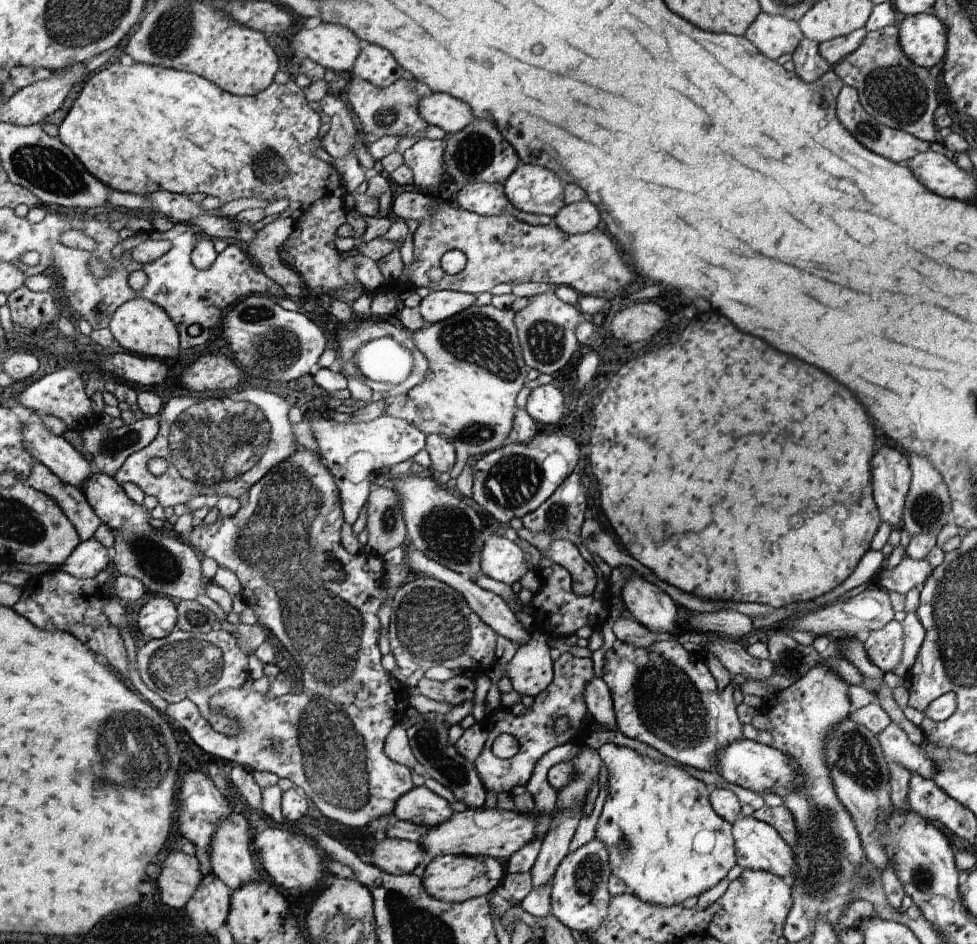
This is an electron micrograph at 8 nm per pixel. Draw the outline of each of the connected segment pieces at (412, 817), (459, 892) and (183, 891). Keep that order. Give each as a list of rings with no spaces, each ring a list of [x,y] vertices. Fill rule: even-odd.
[[[424,785],[410,789],[396,802],[393,810],[394,818],[413,822],[424,827],[433,827],[452,816],[449,802],[430,791]]]
[[[440,855],[434,857],[427,863],[421,881],[425,885],[426,892],[433,899],[447,903],[461,903],[468,901],[474,896],[488,896],[500,880],[505,878],[504,868],[500,866],[498,859],[492,857],[475,856],[469,857],[464,855]]]
[[[172,851],[164,859],[162,872],[158,876],[162,902],[172,908],[182,908],[192,898],[203,878],[194,855],[188,855],[184,851]]]

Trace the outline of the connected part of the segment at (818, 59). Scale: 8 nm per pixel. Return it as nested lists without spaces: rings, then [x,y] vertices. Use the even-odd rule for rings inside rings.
[[[803,38],[800,41],[792,53],[792,58],[797,77],[802,78],[807,83],[813,83],[832,68],[829,62],[820,56],[818,43],[810,39]]]

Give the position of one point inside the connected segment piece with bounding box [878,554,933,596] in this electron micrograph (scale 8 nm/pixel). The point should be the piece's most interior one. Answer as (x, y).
(910, 573)

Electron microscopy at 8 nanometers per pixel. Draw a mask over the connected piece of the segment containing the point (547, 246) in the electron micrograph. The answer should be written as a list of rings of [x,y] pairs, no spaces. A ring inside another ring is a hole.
[[[440,202],[434,215],[425,221],[420,221],[413,237],[413,261],[405,263],[403,273],[408,274],[410,282],[414,286],[429,288],[431,291],[451,290],[470,294],[482,294],[492,290],[496,284],[502,282],[511,285],[520,282],[546,282],[553,288],[562,286],[572,287],[577,290],[580,297],[584,296],[603,296],[608,292],[614,292],[628,284],[632,280],[632,270],[624,262],[618,246],[614,244],[612,236],[606,232],[595,228],[587,233],[566,235],[558,227],[548,225],[531,225],[522,222],[514,215],[494,215],[491,217],[482,216],[462,207],[455,208],[452,205]],[[449,250],[462,250],[467,258],[466,268],[449,275],[440,268],[441,258]]]

